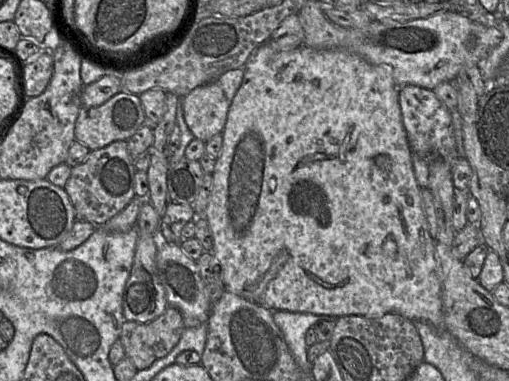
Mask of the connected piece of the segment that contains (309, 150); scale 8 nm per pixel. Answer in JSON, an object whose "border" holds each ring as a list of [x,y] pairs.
{"border":[[[267,41],[252,52],[243,67],[242,83],[230,104],[222,130],[222,148],[211,174],[213,186],[204,214],[213,235],[211,253],[219,261],[225,290],[269,310],[367,318],[396,313],[412,322],[427,322],[437,330],[447,331],[435,260],[435,241],[429,233],[422,208],[420,186],[415,178],[412,151],[398,101],[398,87],[389,70],[343,49],[317,51],[299,47],[276,51]]]}

